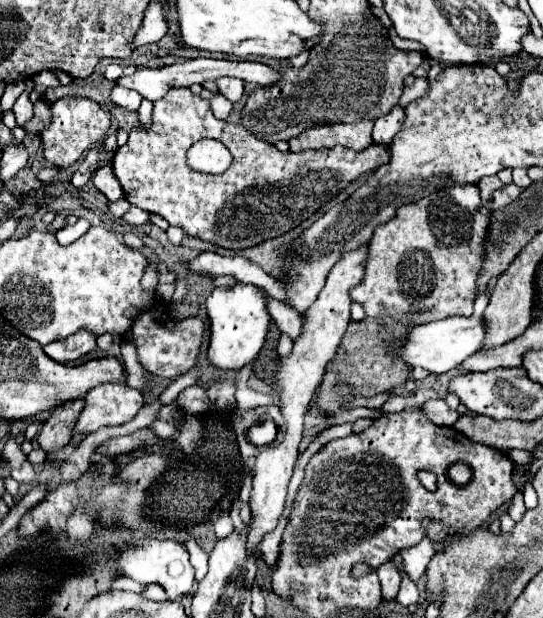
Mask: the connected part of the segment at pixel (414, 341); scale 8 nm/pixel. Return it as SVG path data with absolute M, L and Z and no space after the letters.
M481 293L475 299L475 311L469 317L453 315L453 317L445 317L441 321L433 321L427 325L413 327L403 337L403 347L399 349L401 359L405 359L411 367L423 367L429 373L441 373L441 371L445 373L445 371L455 369L469 355L477 353L485 341L485 333L489 331L489 325L485 325L485 321L483 321L485 307L487 307L487 295Z

